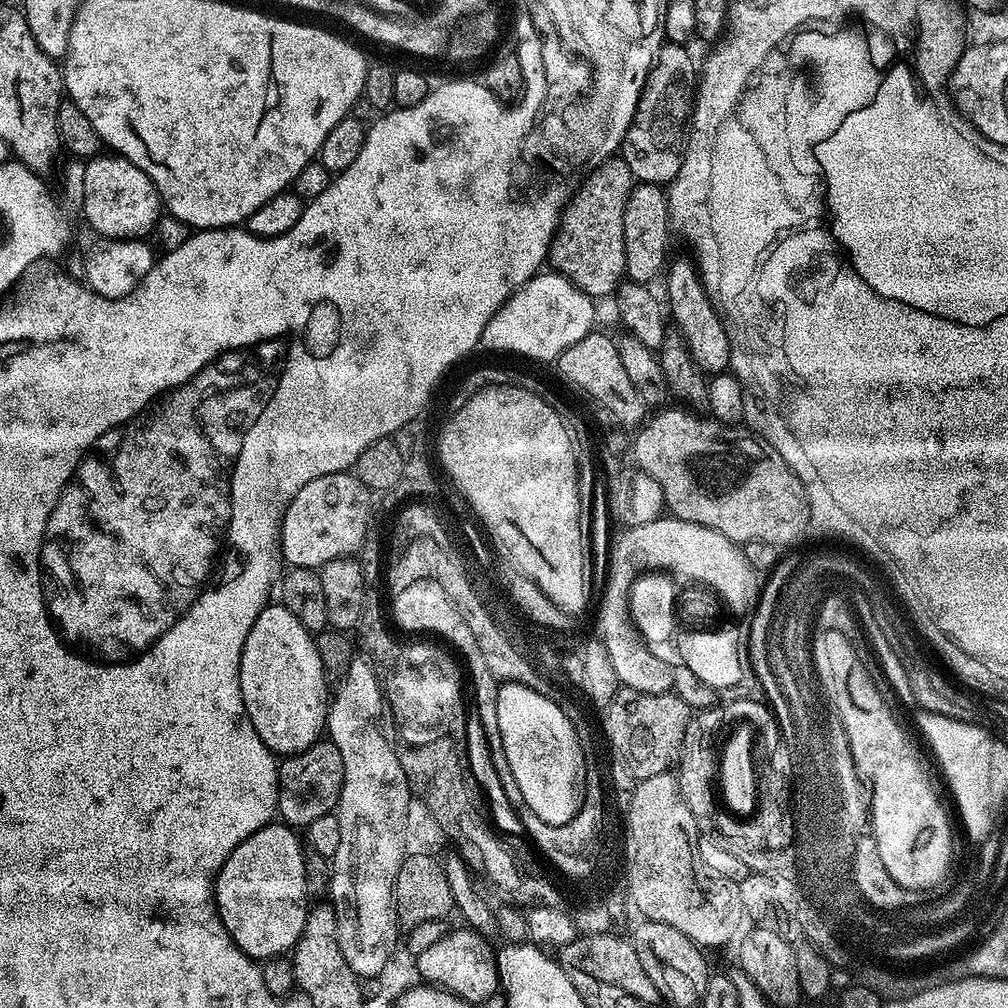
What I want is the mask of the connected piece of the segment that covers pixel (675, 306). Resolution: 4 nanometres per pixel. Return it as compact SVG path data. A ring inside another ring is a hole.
M673 259L667 265L668 300L667 307L672 307L672 316L675 327L679 328L688 343L693 358L698 362L705 373L715 374L725 371L730 365L730 338L725 321L722 319L717 307L712 302L704 288L704 281L700 277L697 265L691 259Z

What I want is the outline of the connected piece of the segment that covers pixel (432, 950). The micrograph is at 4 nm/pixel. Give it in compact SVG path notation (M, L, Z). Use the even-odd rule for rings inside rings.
M460 926L457 932L455 929L444 936L442 942L422 950L422 954L416 957L421 981L465 1000L469 1006L483 1005L485 1000L497 995L500 988L500 973L496 971L494 948L484 939L481 933L467 926Z

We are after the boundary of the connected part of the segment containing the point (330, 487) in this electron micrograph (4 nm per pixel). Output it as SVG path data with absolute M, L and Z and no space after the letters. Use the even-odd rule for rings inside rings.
M349 471L314 478L314 482L306 482L306 486L302 486L302 490L298 490L298 494L294 494L294 498L286 506L284 517L280 519L279 555L282 557L283 563L285 560L285 565L311 569L316 563L328 560L328 557L337 560L342 556L349 556L352 549L360 544L363 522L364 511L361 504L357 502L357 490Z

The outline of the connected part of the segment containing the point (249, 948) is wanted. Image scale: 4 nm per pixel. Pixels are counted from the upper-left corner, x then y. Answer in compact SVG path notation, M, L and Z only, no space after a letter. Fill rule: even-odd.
M283 822L266 825L239 844L230 854L230 858L226 858L226 862L216 875L214 895L220 920L226 926L233 942L256 962L280 958L291 953L300 941L300 935L306 926L310 907L304 861L306 848L302 840L300 845L300 840L295 835L299 836Z

